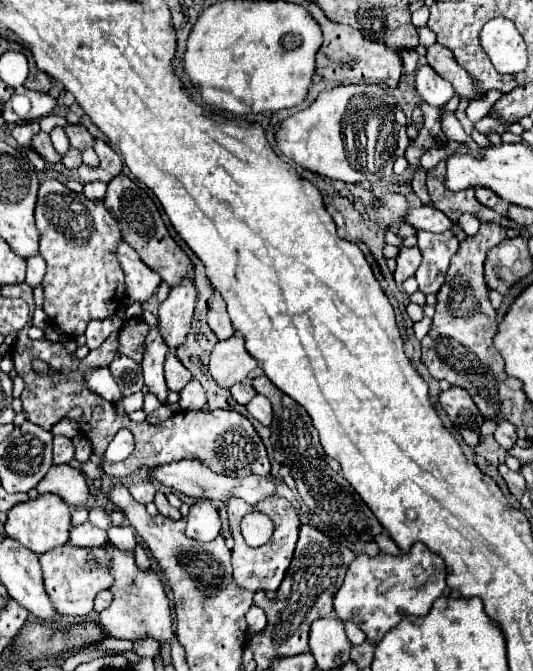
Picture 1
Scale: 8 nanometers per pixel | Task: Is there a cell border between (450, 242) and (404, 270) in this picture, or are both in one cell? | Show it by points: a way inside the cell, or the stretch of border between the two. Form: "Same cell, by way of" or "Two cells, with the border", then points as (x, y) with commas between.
Two cells, with the border (415, 276), (416, 271), (418, 270), (418, 267), (421, 265), (423, 259), (420, 248), (417, 246)

